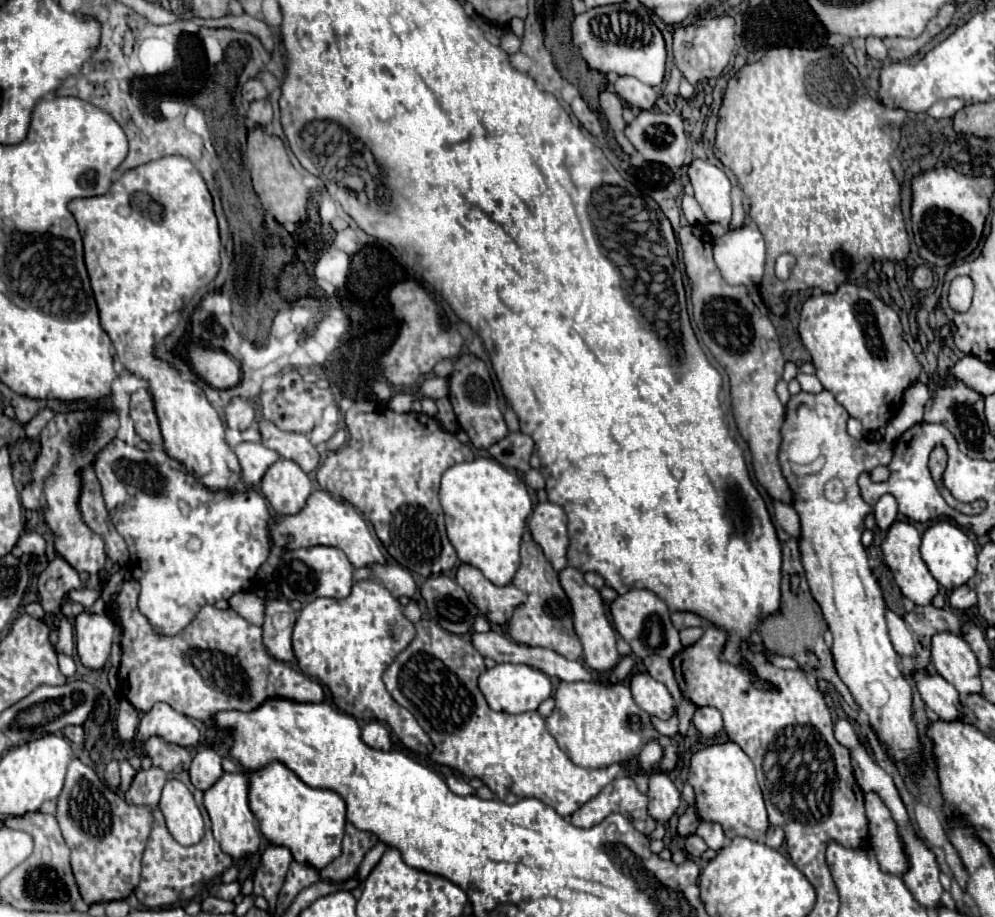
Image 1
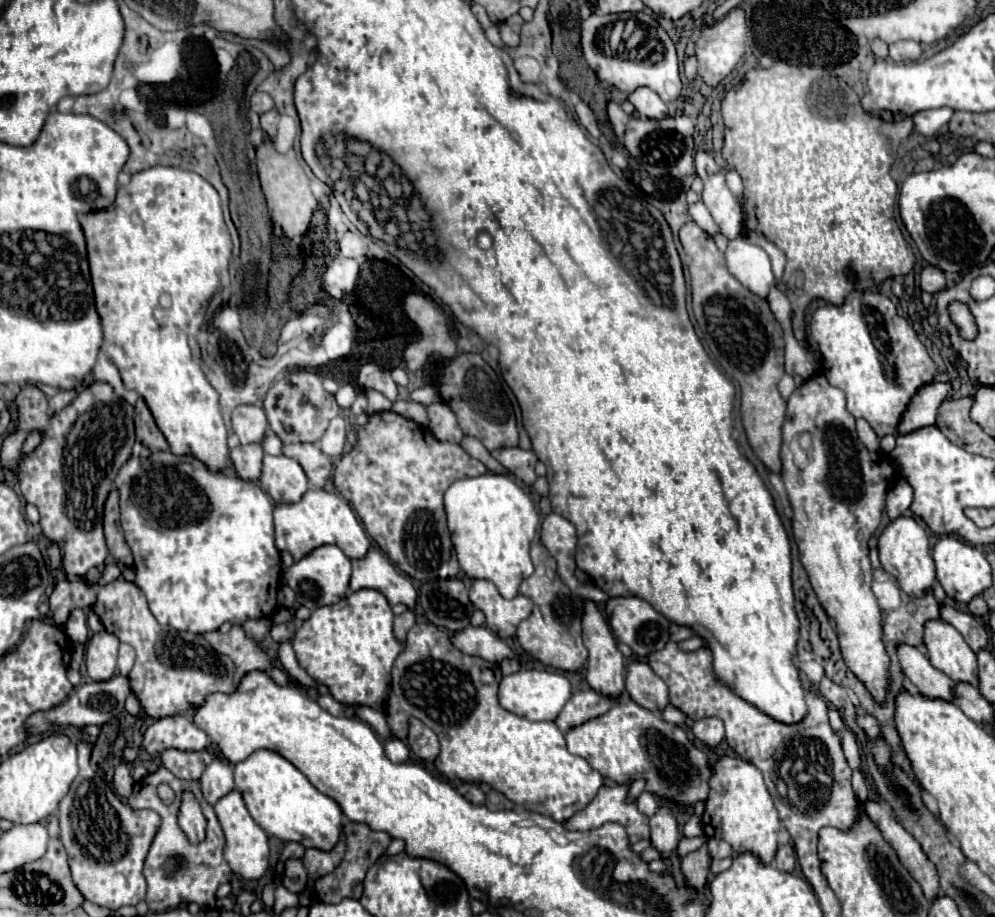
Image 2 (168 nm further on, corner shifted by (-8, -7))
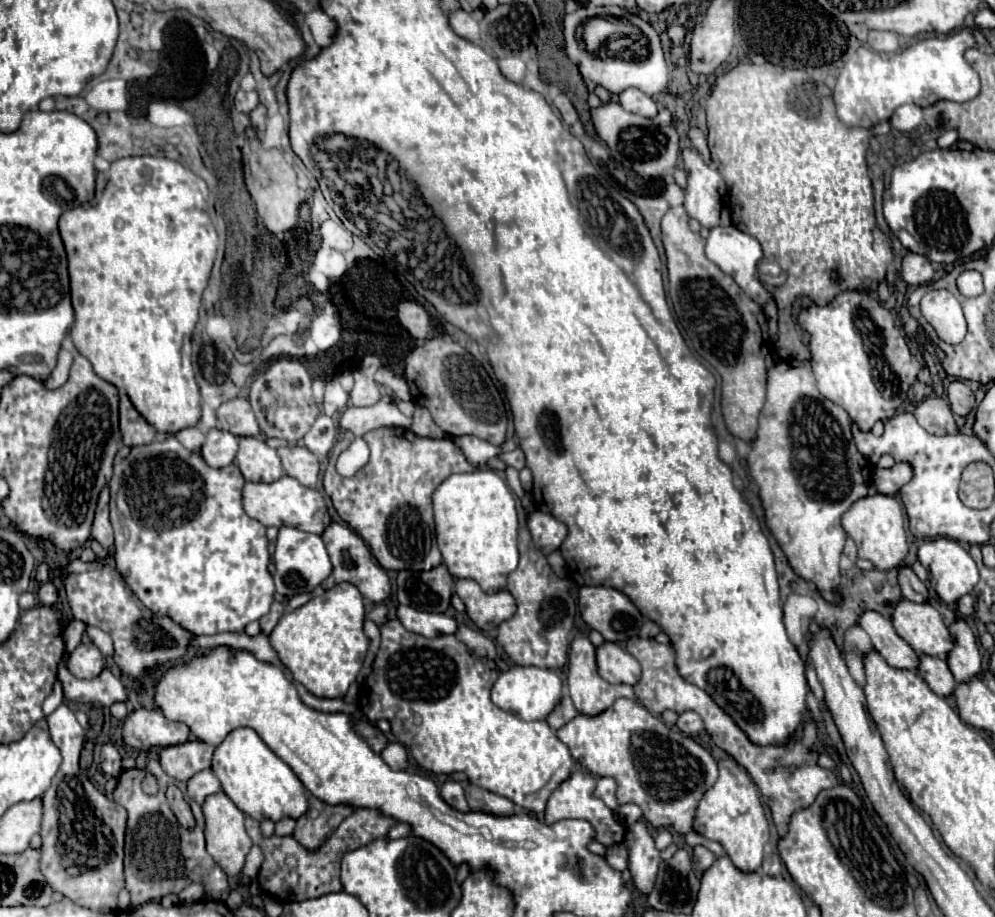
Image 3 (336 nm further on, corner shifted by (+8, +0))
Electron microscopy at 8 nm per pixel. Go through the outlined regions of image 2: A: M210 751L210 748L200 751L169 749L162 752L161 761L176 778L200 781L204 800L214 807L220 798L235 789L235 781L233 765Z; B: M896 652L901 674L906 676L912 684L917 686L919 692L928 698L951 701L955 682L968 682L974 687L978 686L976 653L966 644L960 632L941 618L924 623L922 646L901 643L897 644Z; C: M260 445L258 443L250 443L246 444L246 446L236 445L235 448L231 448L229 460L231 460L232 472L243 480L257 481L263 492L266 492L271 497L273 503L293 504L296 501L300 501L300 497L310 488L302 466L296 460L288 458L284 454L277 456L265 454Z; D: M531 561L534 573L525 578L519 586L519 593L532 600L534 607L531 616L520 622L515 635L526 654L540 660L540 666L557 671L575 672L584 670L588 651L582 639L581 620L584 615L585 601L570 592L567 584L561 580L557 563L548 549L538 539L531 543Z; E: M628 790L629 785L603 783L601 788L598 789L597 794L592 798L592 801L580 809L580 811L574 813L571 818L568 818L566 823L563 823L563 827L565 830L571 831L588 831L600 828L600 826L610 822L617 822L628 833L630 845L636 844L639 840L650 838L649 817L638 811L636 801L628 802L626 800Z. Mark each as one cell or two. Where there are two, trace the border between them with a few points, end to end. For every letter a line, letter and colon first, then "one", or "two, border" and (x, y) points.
A: two, border (217, 755), (205, 767), (199, 780)
B: two, border (922, 646), (929, 661), (954, 682)
C: two, border (264, 453), (260, 460), (258, 481)
D: one
E: one

